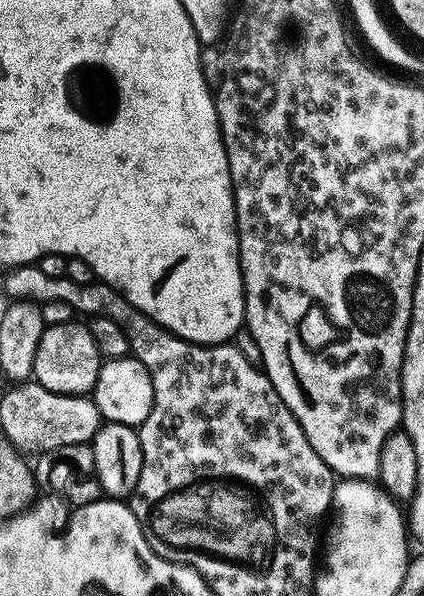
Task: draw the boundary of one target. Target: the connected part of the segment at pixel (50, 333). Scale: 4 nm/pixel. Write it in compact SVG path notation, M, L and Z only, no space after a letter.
M72 319L60 326L46 326L36 347L32 380L54 394L85 396L93 393L102 369L104 358L96 350L89 327L78 323L77 319Z

